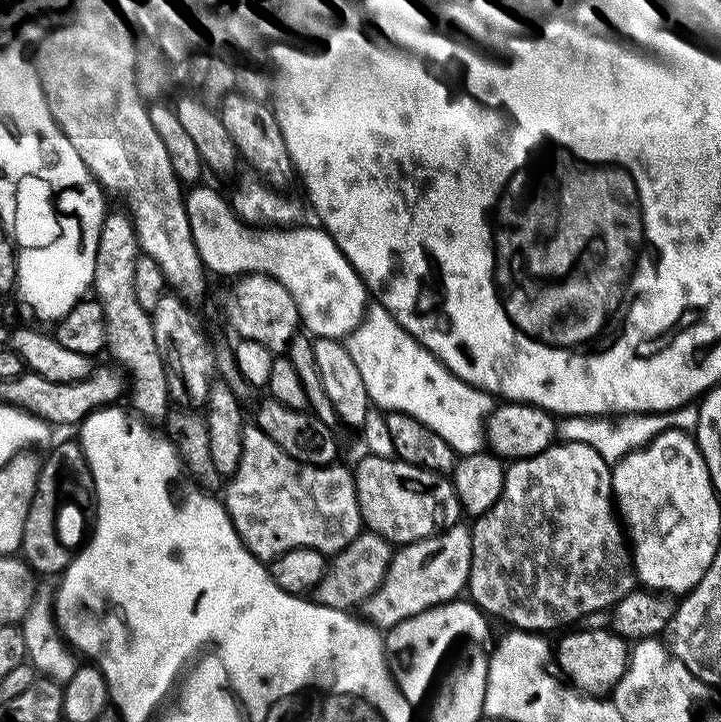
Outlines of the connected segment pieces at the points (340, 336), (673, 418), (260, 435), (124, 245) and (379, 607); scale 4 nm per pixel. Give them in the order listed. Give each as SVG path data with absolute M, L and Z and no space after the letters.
M189 187L184 205L186 218L190 222L190 234L194 238L194 246L209 273L217 272L220 276L232 276L231 278L239 277L241 274L259 274L282 282L282 286L290 290L290 298L294 298L294 306L298 306L303 331L313 337L343 341L359 326L364 317L364 309L370 303L370 293L364 287L360 275L352 269L351 262L345 258L342 250L332 241L332 237L324 231L323 227L249 226L236 215L231 203L225 197L223 200L214 189L204 187Z
M695 403L685 404L682 408L676 408L673 412L642 412L639 414L620 414L615 418L606 416L566 416L557 423L556 436L564 442L582 442L582 446L590 446L590 450L598 450L608 465L615 465L617 460L622 459L639 448L645 448L658 434L678 430L679 432L695 433L696 423L700 417L700 409Z
M248 426L243 429L241 434L241 458L238 462L237 470L232 476L227 477L226 483L223 485L222 503L228 517L232 520L234 530L240 536L240 540L250 550L250 554L254 554L254 558L258 558L261 562L271 562L278 559L282 554L286 554L295 548L313 548L318 552L325 554L335 554L341 552L349 542L356 539L362 531L362 521L360 518L360 507L356 502L356 482L353 473L345 468L343 472L326 472L322 466L315 464L303 464L294 458L290 458L280 449L280 445L270 442L270 438L263 432L261 428Z
M109 211L98 234L98 250L94 258L94 278L91 291L106 314L106 352L117 360L119 367L132 379L131 411L145 421L163 421L170 411L166 370L162 354L158 354L158 342L154 342L152 313L142 310L134 291L134 262L140 257L138 234L127 211Z
M462 522L449 525L441 533L436 533L428 539L401 545L392 555L391 564L380 588L365 601L365 609L376 618L374 624L377 629L387 630L404 621L410 616L416 616L434 605L445 604L457 599L467 587L470 570L470 554L472 553L471 529Z

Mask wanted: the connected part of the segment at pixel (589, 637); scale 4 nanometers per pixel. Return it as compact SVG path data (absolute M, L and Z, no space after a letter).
M584 628L581 632L568 630L556 644L556 664L564 671L563 679L585 697L607 697L628 669L629 641L604 628Z

